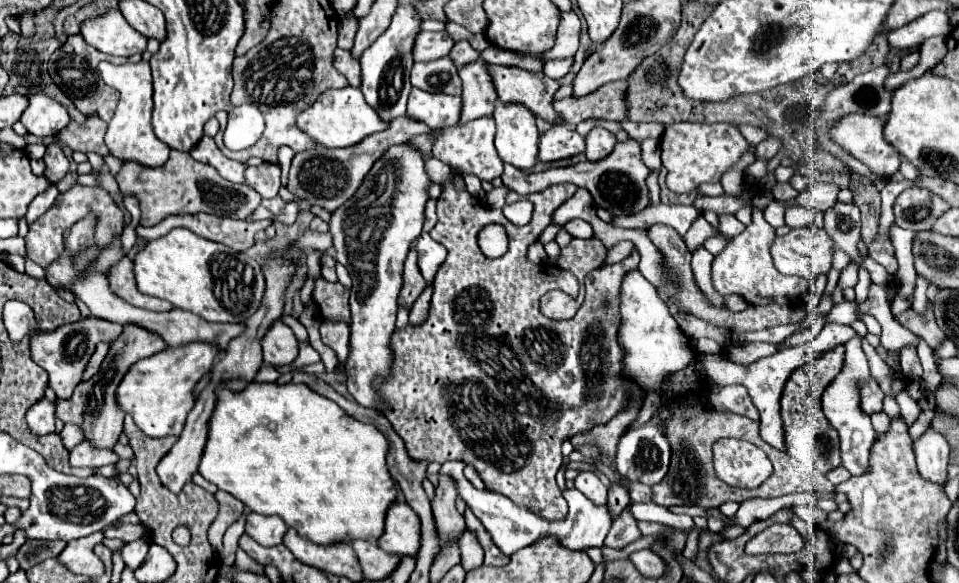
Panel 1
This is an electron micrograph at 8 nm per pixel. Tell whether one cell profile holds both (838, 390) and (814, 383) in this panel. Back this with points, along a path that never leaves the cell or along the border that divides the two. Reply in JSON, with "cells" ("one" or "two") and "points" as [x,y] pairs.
{"cells":"two","points":[[841,465],[839,434],[830,424],[830,421],[827,421],[821,401],[826,388],[842,371],[845,360],[845,345]]}

